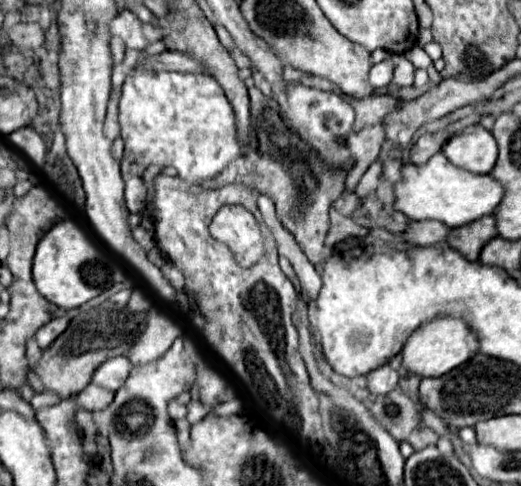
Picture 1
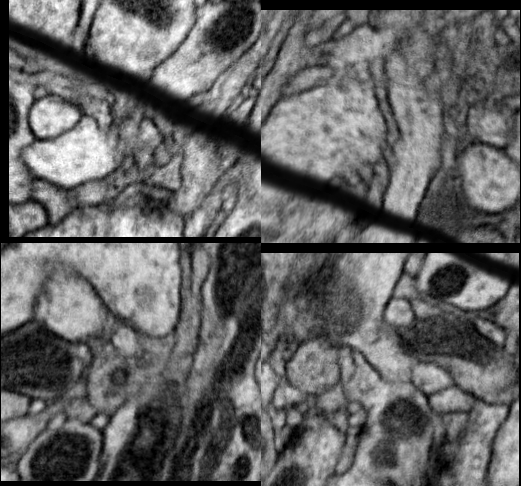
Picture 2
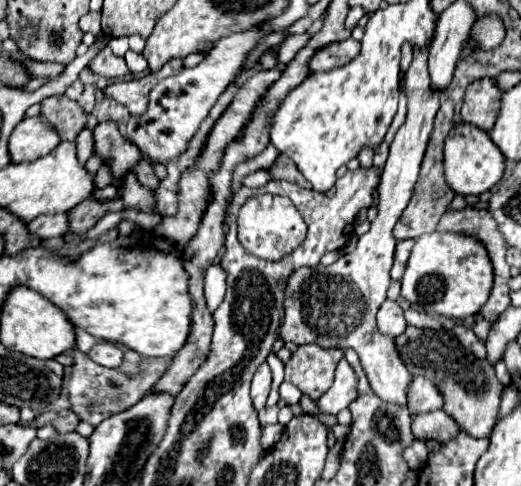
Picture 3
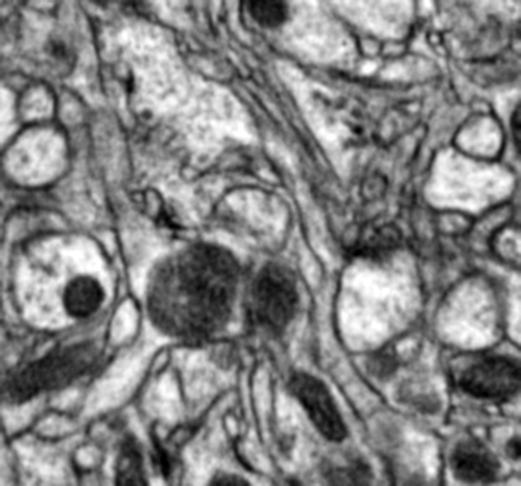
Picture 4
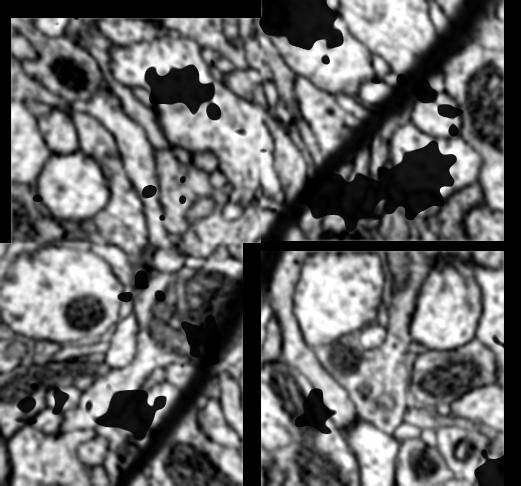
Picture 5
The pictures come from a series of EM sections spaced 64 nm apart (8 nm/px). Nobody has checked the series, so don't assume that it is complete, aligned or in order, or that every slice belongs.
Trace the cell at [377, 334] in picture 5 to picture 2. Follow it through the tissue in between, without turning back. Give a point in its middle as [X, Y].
[125, 341]

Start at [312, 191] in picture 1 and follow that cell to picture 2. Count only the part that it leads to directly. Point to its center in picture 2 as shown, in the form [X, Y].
[211, 148]

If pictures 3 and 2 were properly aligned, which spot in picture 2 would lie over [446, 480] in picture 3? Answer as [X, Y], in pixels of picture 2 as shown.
[466, 452]

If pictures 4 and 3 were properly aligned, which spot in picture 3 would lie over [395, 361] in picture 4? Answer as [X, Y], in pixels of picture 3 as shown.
[123, 364]

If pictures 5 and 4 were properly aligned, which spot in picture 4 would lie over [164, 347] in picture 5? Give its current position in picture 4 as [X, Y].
[162, 326]

